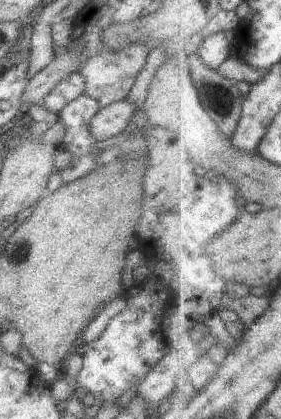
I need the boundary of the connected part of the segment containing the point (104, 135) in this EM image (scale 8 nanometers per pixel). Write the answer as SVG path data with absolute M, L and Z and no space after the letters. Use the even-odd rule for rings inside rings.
M127 99L100 108L87 123L92 137L100 143L122 134L136 109Z

